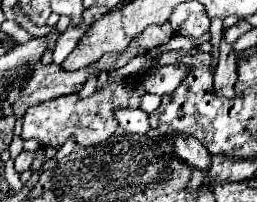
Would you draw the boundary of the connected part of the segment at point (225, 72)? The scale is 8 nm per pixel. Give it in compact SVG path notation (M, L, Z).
M223 38L219 46L219 64L215 68L215 90L227 98L235 96L235 50Z

